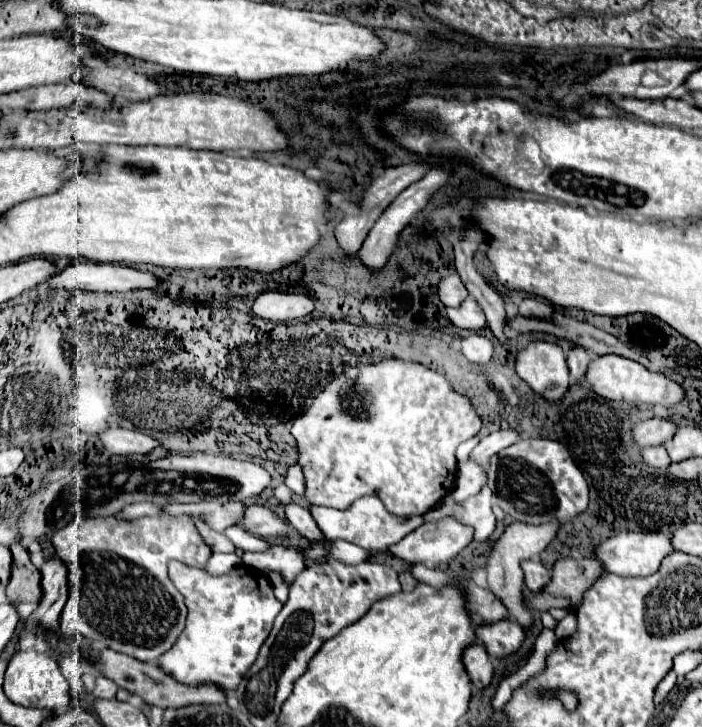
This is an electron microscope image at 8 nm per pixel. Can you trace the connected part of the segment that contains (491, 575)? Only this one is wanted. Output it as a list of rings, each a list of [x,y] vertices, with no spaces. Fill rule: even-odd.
[[[552,520],[552,524],[540,524],[540,526],[532,526],[532,524],[510,524],[502,538],[496,542],[490,560],[488,560],[488,586],[490,590],[502,600],[502,604],[510,610],[510,614],[514,616],[514,620],[522,626],[522,628],[530,628],[534,624],[534,616],[532,610],[524,604],[524,572],[520,568],[520,562],[532,556],[538,556],[556,536],[560,524],[556,524],[556,520]]]

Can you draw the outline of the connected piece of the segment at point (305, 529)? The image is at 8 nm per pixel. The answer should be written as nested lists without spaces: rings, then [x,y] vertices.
[[[294,502],[286,504],[286,520],[308,540],[324,540],[324,534],[320,532],[320,528],[316,526],[316,522],[312,520],[312,514],[308,512],[308,508],[302,508]]]

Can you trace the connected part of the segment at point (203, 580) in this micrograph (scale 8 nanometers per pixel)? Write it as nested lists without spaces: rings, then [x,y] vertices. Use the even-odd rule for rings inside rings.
[[[172,560],[168,568],[170,568],[170,578],[172,578],[174,586],[186,598],[188,618],[186,618],[184,632],[178,636],[176,644],[164,656],[160,656],[158,666],[188,686],[200,686],[200,684],[212,682],[212,684],[222,686],[226,692],[234,690],[240,684],[240,680],[244,678],[244,674],[248,672],[248,668],[254,664],[258,650],[264,644],[264,640],[268,638],[274,618],[278,616],[278,612],[282,608],[282,602],[278,602],[276,596],[272,594],[268,576],[262,570],[256,570],[250,566],[242,566],[242,570],[232,570],[224,576],[210,576],[200,568],[190,568],[176,560]]]

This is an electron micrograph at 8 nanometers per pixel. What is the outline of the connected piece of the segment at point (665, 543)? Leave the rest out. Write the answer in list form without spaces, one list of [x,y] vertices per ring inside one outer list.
[[[620,532],[596,548],[596,556],[604,564],[606,572],[620,576],[650,576],[660,568],[660,562],[670,552],[674,552],[672,542],[662,532]]]

